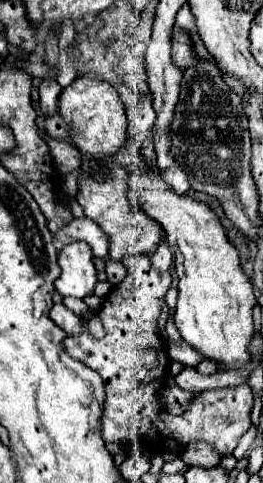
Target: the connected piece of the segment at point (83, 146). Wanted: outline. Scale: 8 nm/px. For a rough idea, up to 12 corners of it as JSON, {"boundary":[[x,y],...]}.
{"boundary":[[79,76],[59,96],[77,150],[115,156],[127,142],[117,90]]}

